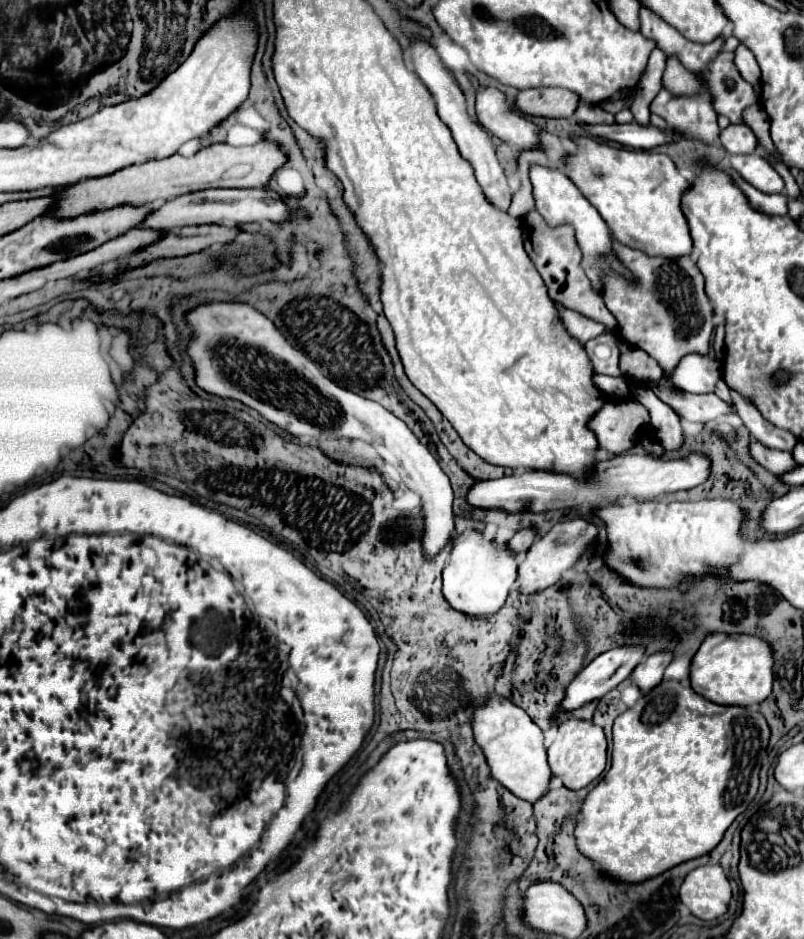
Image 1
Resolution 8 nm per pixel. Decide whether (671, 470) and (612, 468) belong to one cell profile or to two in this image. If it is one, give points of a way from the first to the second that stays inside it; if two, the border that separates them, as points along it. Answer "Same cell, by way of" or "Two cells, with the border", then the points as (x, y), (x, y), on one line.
Same cell, by way of (640, 477)

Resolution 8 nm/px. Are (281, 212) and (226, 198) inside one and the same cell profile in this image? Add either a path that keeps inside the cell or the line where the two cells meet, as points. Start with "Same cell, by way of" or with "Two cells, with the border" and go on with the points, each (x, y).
Same cell, by way of (271, 212), (248, 197)

